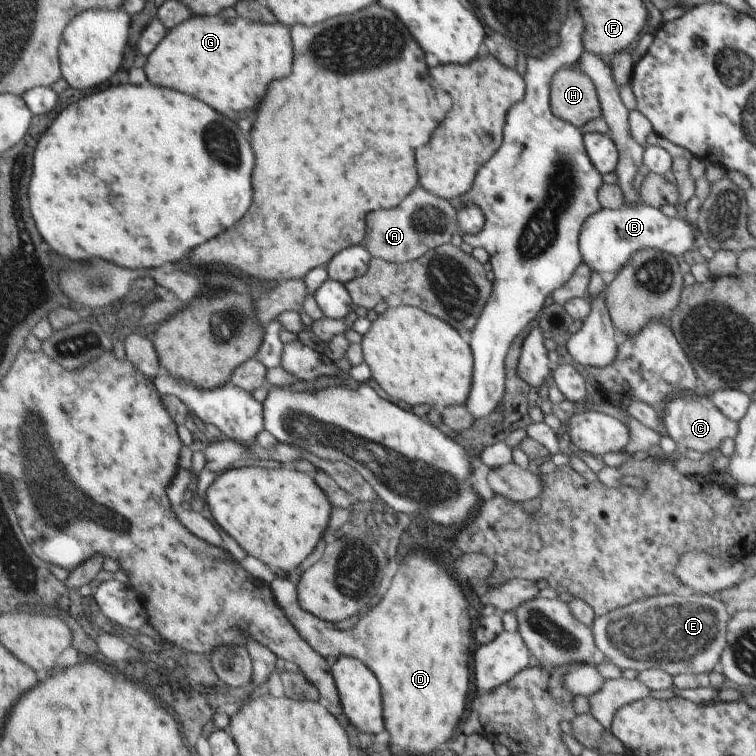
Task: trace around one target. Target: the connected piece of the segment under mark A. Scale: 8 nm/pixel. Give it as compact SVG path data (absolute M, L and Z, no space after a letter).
M416 188L408 194L398 208L394 210L378 210L366 216L368 232L363 245L370 256L386 262L404 264L420 258L429 250L450 243L452 235L460 233L456 220L455 206L444 198L428 194L424 188Z

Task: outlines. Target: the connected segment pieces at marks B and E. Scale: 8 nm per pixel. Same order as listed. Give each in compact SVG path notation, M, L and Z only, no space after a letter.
M642 200L636 206L622 205L616 210L601 208L586 218L579 234L583 262L606 279L613 277L638 250L656 248L680 259L684 252L695 250L701 243L700 232L693 221L680 216L670 218L661 209L648 206Z
M670 593L669 595L656 595L654 597L640 599L639 601L629 604L628 607L621 607L620 609L613 610L604 616L595 617L594 624L592 625L592 634L595 640L595 645L606 656L606 660L610 663L618 666L623 671L626 668L632 668L638 672L645 671L646 669L662 669L671 675L677 674L698 674L706 673L717 670L722 650L726 646L726 625L730 622L731 614L729 610L724 606L724 602L720 600L720 593L714 593L710 595L691 595L683 597Z

